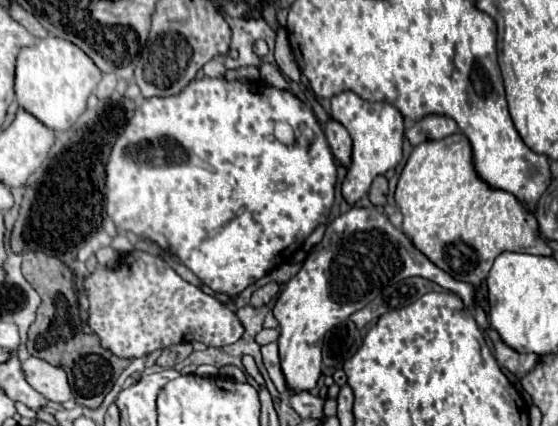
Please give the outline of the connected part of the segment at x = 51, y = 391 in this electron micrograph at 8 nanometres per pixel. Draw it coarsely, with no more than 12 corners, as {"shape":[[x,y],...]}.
{"shape":[[37,357],[23,363],[27,383],[47,401],[65,403],[71,389],[63,369]]}

